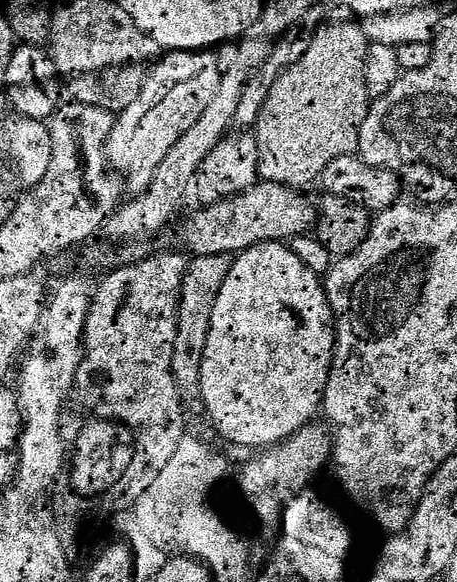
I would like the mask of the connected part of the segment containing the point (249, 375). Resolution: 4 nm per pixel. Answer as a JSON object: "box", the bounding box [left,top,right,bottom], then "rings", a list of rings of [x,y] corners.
{"box":[199,241,335,447],"rings":[[[261,241],[258,245],[252,245],[246,249],[242,249],[240,253],[236,254],[230,260],[229,270],[227,275],[223,279],[223,287],[219,287],[219,295],[215,295],[215,307],[211,307],[211,319],[209,320],[209,326],[207,327],[207,343],[203,347],[203,363],[199,367],[199,379],[201,380],[201,400],[200,404],[205,405],[205,413],[209,416],[211,424],[217,428],[217,433],[225,441],[230,441],[233,445],[265,445],[261,447],[272,447],[289,437],[299,427],[310,424],[314,420],[313,416],[318,416],[321,408],[321,396],[325,394],[325,384],[327,383],[327,375],[329,374],[329,368],[333,362],[333,340],[335,338],[335,314],[331,304],[330,294],[326,293],[322,278],[318,274],[312,273],[308,267],[306,267],[299,255],[295,255],[288,244],[279,241]]]}

